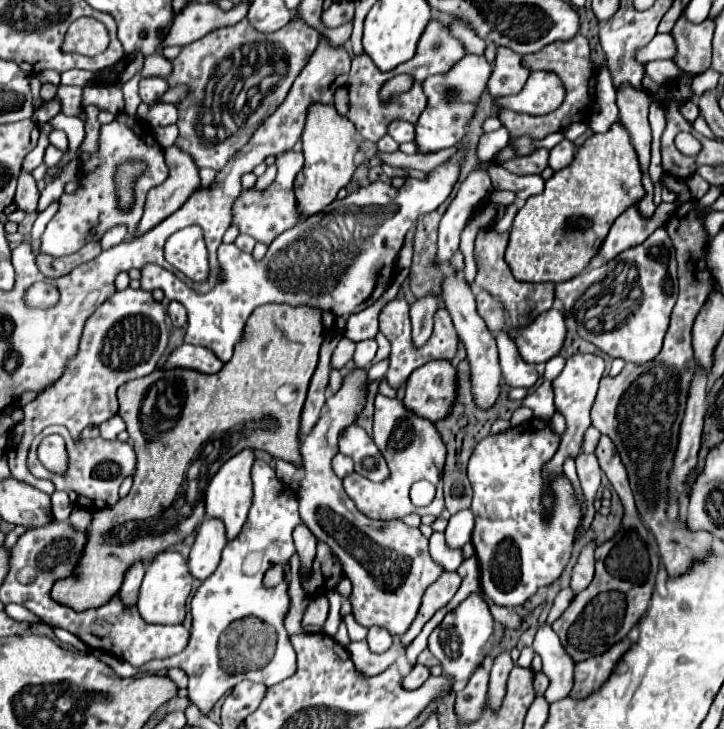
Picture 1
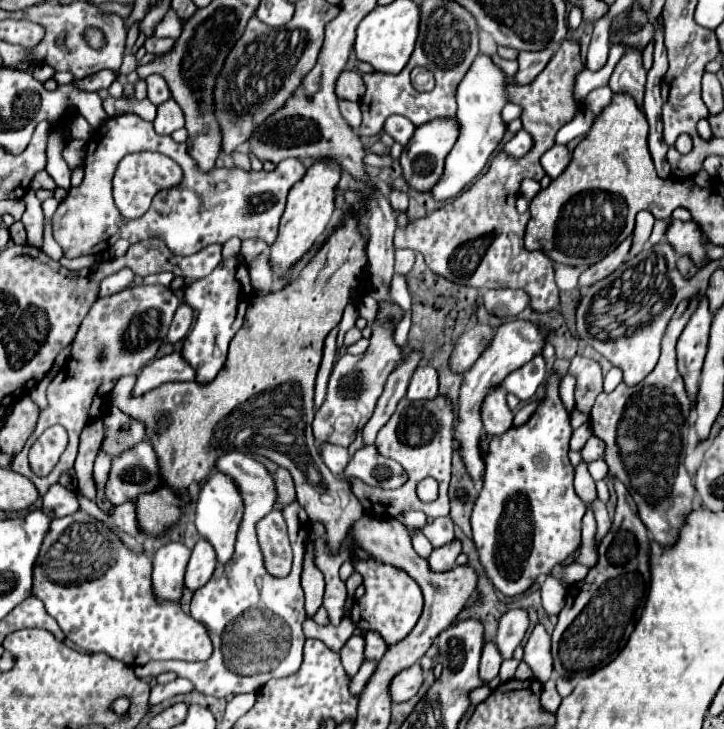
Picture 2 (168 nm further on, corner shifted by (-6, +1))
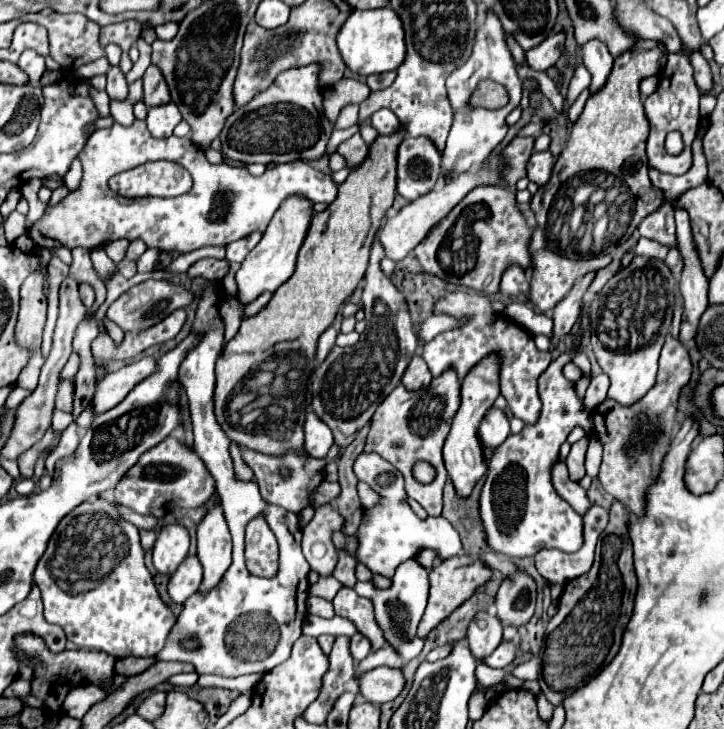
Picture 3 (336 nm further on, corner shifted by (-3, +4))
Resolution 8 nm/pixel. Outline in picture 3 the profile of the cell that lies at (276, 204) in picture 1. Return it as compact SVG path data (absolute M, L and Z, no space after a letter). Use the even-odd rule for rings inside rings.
M135 120L131 126L113 122L111 128L97 130L79 152L79 160L83 164L79 188L71 190L55 206L47 206L43 218L29 228L29 236L37 246L93 250L115 238L139 238L147 244L147 248L159 248L165 252L191 252L205 246L227 246L255 230L265 232L279 204L291 192L303 192L313 202L331 204L337 198L339 188L331 174L315 170L304 160L277 164L275 168L267 168L261 176L251 176L243 166L227 166L225 162L211 164L203 150L195 148L189 138L169 136L157 140L149 134L143 120ZM149 160L171 160L183 164L193 176L193 188L187 194L169 200L145 198L131 202L111 192L107 184L111 176ZM215 196L227 196L227 210L221 218L215 214Z

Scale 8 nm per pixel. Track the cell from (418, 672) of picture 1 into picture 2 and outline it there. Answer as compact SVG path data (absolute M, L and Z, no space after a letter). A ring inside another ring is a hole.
M418 663L402 669L400 673L394 675L394 679L390 683L390 699L394 703L408 701L410 697L414 697L418 693L422 679L424 679L424 675L422 675L422 667Z

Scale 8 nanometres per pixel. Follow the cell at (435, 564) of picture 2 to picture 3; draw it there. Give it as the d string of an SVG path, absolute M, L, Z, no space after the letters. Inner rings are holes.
M411 558L411 560L403 562L395 570L391 588L377 590L377 588L373 588L373 582L357 582L353 586L353 590L359 596L365 596L365 598L373 600L373 604L375 604L375 616L377 616L379 626L385 632L387 644L391 644L401 654L401 658L405 662L417 658L421 654L421 650L423 650L423 640L415 636L415 630L417 630L417 624L419 624L419 620L423 616L423 610L427 606L427 592L429 592L427 570L415 558Z

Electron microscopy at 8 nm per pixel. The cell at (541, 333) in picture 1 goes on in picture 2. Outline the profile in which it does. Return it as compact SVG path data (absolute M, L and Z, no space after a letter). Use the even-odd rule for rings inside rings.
M506 321L498 327L492 343L488 349L478 357L478 361L464 373L464 381L460 387L460 397L458 397L458 423L454 427L454 439L458 443L458 453L464 463L466 473L470 479L478 481L484 475L484 455L480 451L480 437L482 437L482 419L480 419L480 407L486 395L498 387L506 375L528 363L532 355L540 353L544 347L544 335L538 325L528 323L528 321Z

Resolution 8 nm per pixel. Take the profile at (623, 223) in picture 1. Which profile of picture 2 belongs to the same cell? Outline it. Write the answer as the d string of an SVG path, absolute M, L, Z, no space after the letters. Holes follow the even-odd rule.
M628 237L624 243L620 243L612 253L608 253L602 261L594 263L588 271L584 271L584 273L580 275L578 289L582 289L582 287L590 287L590 285L594 285L594 283L606 279L606 277L608 277L608 275L610 275L610 273L624 261L624 257L628 255L628 247L630 247L630 237Z

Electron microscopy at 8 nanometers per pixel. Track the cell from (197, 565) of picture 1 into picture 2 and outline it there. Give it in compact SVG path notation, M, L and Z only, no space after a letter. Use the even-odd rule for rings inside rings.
M204 539L196 543L192 549L192 557L186 567L186 577L184 577L184 587L190 591L200 589L216 569L216 555L212 551L212 545L208 545Z

